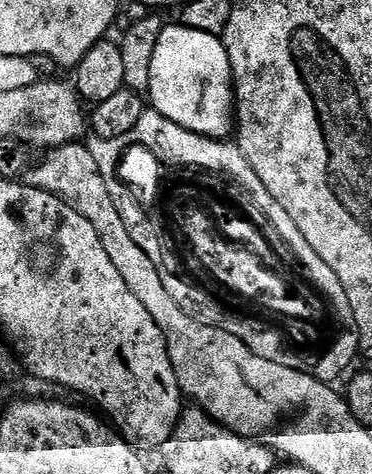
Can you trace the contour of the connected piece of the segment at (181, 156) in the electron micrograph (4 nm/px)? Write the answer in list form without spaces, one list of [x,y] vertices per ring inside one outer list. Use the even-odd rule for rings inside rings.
[[[146,110],[143,118],[139,118],[135,130],[131,130],[131,134],[123,134],[123,138],[111,138],[110,140],[93,138],[88,141],[87,147],[91,150],[91,158],[95,158],[95,166],[99,166],[99,174],[103,174],[103,182],[107,182],[107,191],[111,194],[111,202],[115,202],[115,210],[119,210],[119,218],[123,218],[123,226],[127,226],[127,234],[131,234],[135,246],[140,246],[147,254],[147,258],[151,258],[151,262],[155,262],[159,267],[159,278],[163,278],[163,286],[167,286],[167,294],[175,299],[179,308],[189,317],[200,320],[201,323],[209,323],[214,327],[223,326],[224,331],[235,334],[259,358],[266,358],[269,362],[278,362],[285,368],[302,369],[304,367],[302,360],[289,352],[273,331],[251,328],[237,320],[229,320],[224,324],[225,318],[221,312],[223,310],[220,308],[220,301],[210,296],[206,290],[199,289],[192,283],[189,285],[188,281],[183,278],[175,280],[167,275],[167,268],[163,267],[165,252],[161,249],[162,241],[156,235],[151,234],[150,225],[149,228],[145,225],[148,224],[147,217],[141,212],[137,212],[137,204],[133,204],[133,200],[129,200],[125,188],[114,183],[113,179],[113,165],[116,163],[117,155],[121,153],[121,148],[141,140],[145,140],[145,144],[149,144],[149,148],[156,148],[161,155],[170,156],[172,160],[185,160],[185,164],[196,168],[205,164],[206,170],[220,172],[231,180],[238,180],[244,188],[251,190],[251,195],[259,201],[272,227],[279,227],[281,232],[285,233],[284,240],[289,240],[289,244],[293,244],[293,248],[297,248],[297,252],[301,252],[301,260],[305,260],[306,264],[313,269],[313,276],[317,276],[317,280],[321,280],[321,284],[325,284],[325,288],[329,288],[329,292],[333,292],[333,300],[337,300],[337,308],[341,308],[341,316],[345,316],[345,320],[350,320],[353,316],[351,314],[351,302],[347,302],[347,294],[343,290],[339,278],[335,278],[335,270],[331,270],[331,266],[327,266],[327,262],[323,262],[323,258],[319,258],[319,254],[315,254],[315,250],[311,250],[311,246],[307,246],[307,238],[303,238],[303,234],[299,234],[295,221],[291,219],[291,214],[287,214],[287,210],[283,210],[283,206],[279,206],[279,202],[275,202],[275,198],[271,198],[267,186],[263,186],[263,182],[259,182],[259,174],[255,174],[251,162],[247,162],[247,158],[241,153],[241,147],[235,142],[230,142],[225,138],[213,139],[210,136],[201,136],[199,133],[192,132],[167,118],[163,118],[158,112],[152,110]]]

